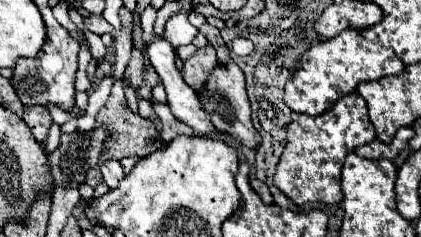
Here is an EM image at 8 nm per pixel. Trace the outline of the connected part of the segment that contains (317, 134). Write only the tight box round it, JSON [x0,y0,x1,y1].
[275,92,375,206]

